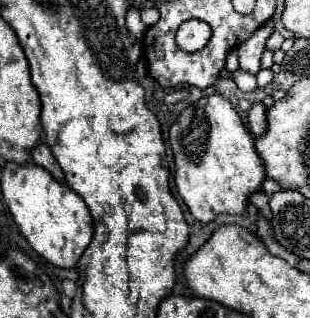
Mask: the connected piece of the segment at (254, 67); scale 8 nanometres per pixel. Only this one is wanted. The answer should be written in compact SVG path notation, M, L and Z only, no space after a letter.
M268 20L262 28L258 28L258 32L254 32L254 36L250 36L250 40L246 40L238 46L238 64L240 64L242 72L258 74L260 56L264 52L264 42L266 42L266 36L270 36L272 28L274 28L274 22Z

